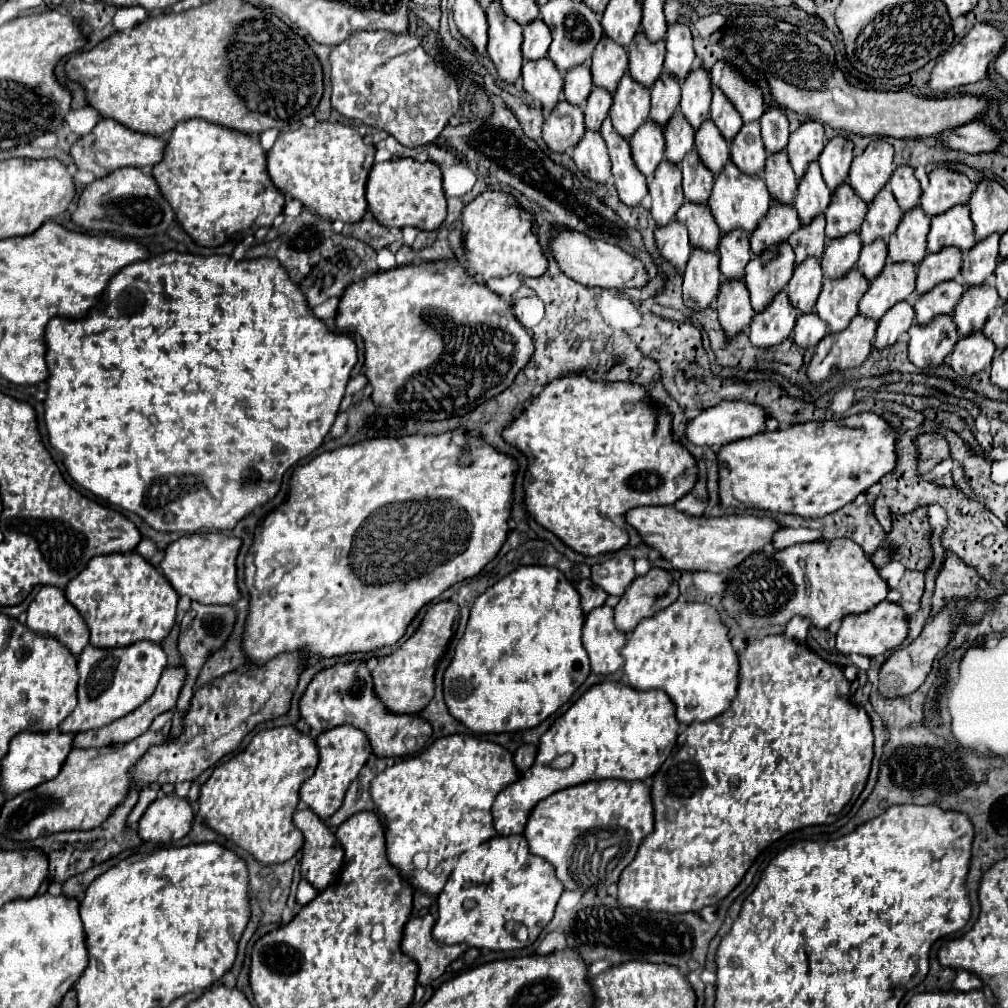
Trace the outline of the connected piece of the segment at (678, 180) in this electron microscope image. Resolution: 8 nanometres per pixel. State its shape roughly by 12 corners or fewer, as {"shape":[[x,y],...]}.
{"shape":[[662,160],[648,184],[658,226],[685,201],[678,164]]}

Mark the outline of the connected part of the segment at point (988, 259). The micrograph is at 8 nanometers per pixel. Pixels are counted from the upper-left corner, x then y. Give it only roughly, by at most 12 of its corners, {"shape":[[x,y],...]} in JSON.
{"shape":[[1000,234],[976,242],[962,262],[964,286],[986,282],[998,264]]}

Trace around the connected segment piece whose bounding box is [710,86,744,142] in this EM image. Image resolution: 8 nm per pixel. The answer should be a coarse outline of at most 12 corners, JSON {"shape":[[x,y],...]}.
{"shape":[[714,86],[710,116],[730,142],[742,128],[742,116]]}

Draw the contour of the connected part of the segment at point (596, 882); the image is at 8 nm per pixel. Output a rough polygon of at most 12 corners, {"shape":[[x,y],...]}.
{"shape":[[646,782],[542,800],[524,836],[566,890],[606,890],[654,830]]}

